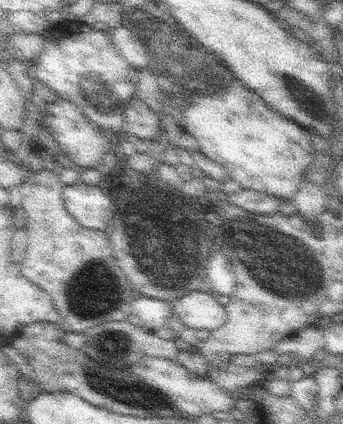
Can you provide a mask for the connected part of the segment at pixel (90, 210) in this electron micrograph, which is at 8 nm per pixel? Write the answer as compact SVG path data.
M80 182L74 186L64 186L62 196L68 214L78 224L90 230L108 232L108 220L114 214L114 202L106 192Z

